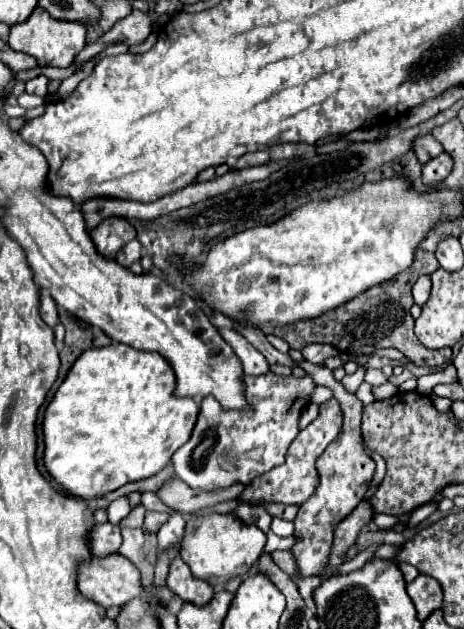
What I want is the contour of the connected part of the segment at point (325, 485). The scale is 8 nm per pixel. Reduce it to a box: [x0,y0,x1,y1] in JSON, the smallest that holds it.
[290,360,376,576]

